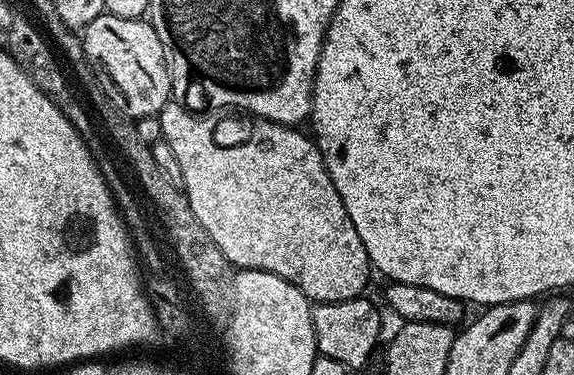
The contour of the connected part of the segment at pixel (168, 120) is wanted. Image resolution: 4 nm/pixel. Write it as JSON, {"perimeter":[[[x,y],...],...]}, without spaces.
{"perimeter":[[[170,101],[160,111],[158,118],[161,136],[166,141],[166,145],[174,149],[174,157],[178,157],[178,169],[182,169],[184,182],[182,195],[186,200],[187,210],[191,211],[193,217],[200,222],[202,229],[210,233],[214,245],[222,249],[229,264],[236,269],[258,269],[266,273],[274,273],[293,283],[313,304],[361,298],[365,294],[364,286],[368,283],[368,271],[370,272],[366,245],[362,245],[362,237],[358,237],[358,229],[354,229],[354,221],[350,221],[350,213],[346,213],[346,205],[342,205],[342,197],[338,197],[338,189],[334,189],[334,181],[330,181],[330,173],[326,169],[322,153],[316,147],[315,142],[307,134],[304,136],[295,126],[253,118],[248,121],[252,123],[244,127],[244,143],[219,143],[216,140],[216,130],[220,127],[220,119],[216,115],[219,114],[190,111],[181,103]]]}

